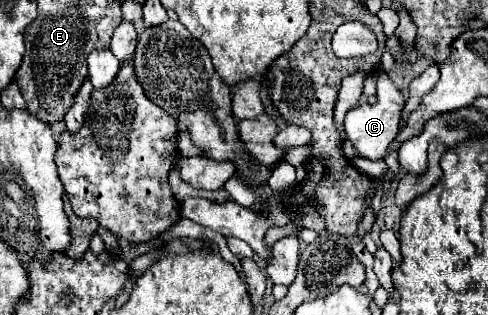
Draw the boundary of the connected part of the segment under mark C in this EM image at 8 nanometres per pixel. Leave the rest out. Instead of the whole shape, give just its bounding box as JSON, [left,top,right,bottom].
[346,70,404,162]

